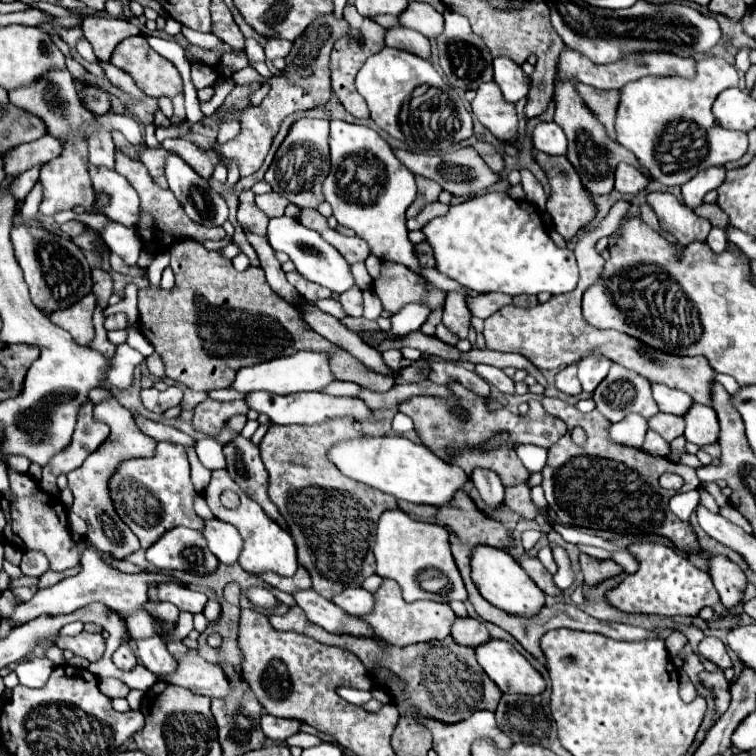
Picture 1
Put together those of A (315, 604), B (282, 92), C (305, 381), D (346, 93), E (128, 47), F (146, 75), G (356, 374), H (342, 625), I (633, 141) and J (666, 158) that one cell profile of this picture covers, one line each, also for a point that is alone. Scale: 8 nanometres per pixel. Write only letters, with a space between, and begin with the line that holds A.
A H
B
C
D
E F
G
I J

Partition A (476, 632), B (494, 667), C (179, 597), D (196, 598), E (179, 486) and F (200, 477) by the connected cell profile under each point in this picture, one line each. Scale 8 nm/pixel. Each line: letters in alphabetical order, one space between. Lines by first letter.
A
B
C D
E
F

